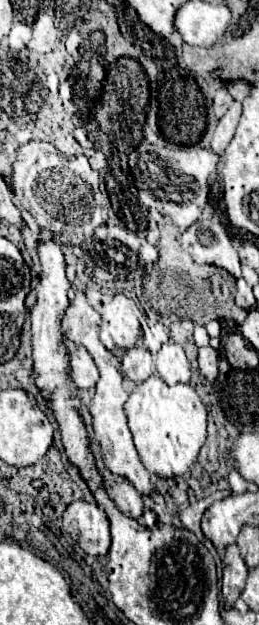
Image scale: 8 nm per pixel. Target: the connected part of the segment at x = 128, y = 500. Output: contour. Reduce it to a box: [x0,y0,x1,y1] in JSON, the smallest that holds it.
[107,482,143,518]

